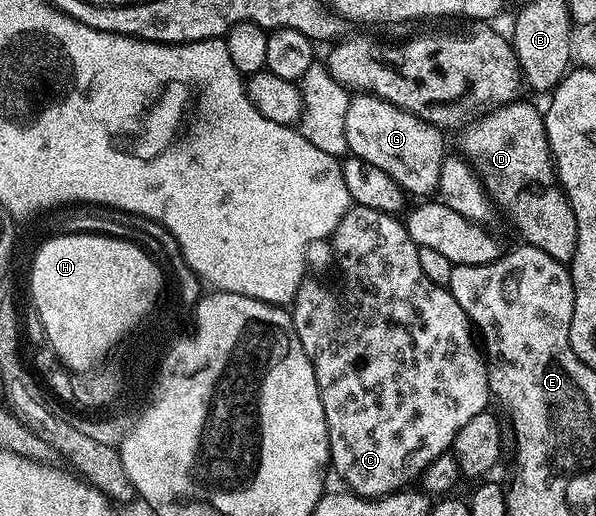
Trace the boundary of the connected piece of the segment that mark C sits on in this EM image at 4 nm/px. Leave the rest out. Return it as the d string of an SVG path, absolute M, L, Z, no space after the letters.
M351 205L341 217L329 242L334 266L339 266L339 275L343 278L343 284L339 288L326 287L325 284L318 283L311 277L304 278L289 310L297 337L317 377L317 389L321 393L321 405L325 409L325 421L329 433L330 466L348 483L344 484L354 494L361 495L365 499L379 499L382 495L392 495L394 491L410 488L414 484L411 482L414 479L416 482L423 471L429 469L429 465L433 465L437 457L441 457L441 453L454 448L457 433L461 433L461 428L468 423L469 417L477 417L477 413L488 410L490 403L487 402L492 402L493 396L491 382L487 376L487 360L477 342L476 332L473 330L472 321L465 313L465 309L457 305L457 301L444 284L429 281L429 277L421 273L415 242L409 237L406 226L396 216L386 215L377 209Z

